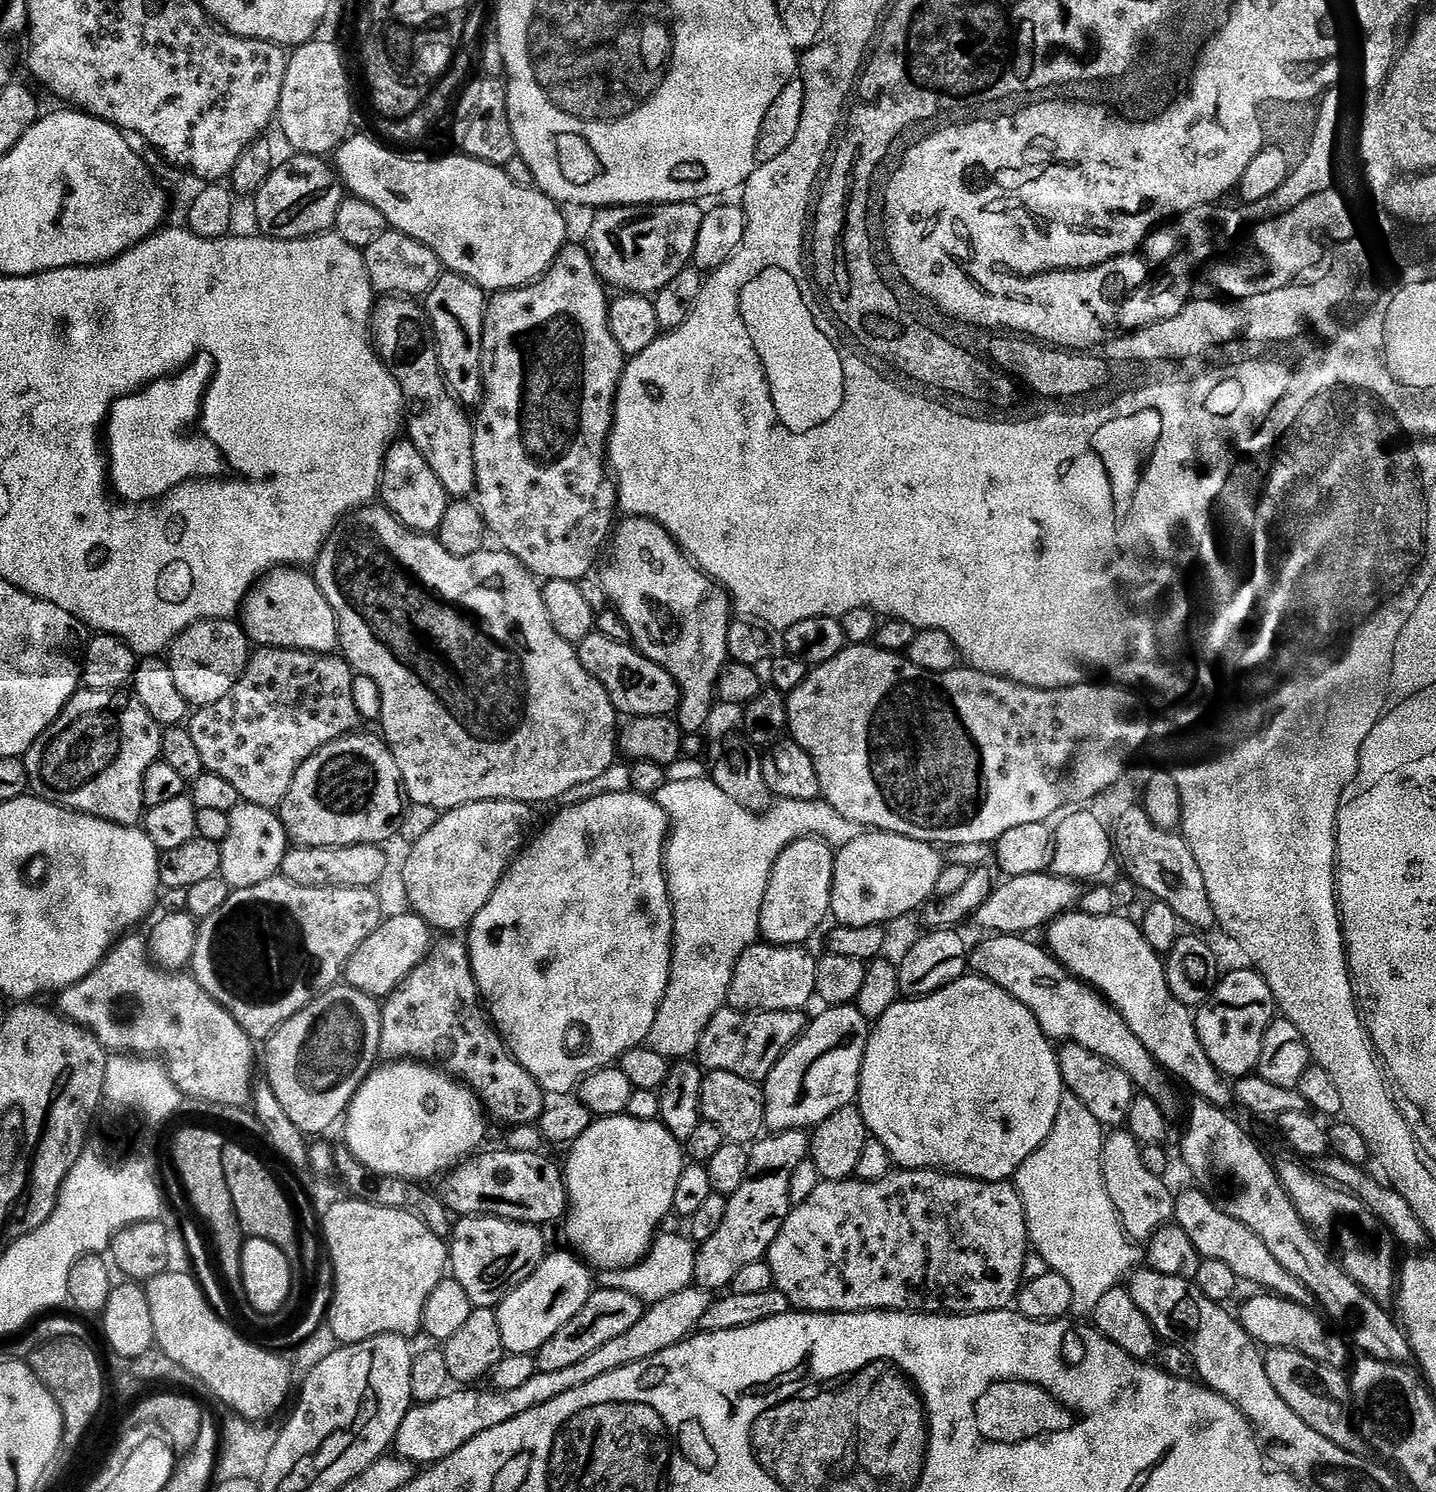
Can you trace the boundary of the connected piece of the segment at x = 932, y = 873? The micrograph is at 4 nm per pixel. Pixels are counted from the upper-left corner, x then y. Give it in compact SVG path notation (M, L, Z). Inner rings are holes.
M865 830L862 838L854 838L850 846L842 846L835 853L834 882L832 883L832 910L837 925L888 926L891 920L900 920L912 911L923 909L937 895L936 887L942 869L942 856L933 845L899 836L893 832Z

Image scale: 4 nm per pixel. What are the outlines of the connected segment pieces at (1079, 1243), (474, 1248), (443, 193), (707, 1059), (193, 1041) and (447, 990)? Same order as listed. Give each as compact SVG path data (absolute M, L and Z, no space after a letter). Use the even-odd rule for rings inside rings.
M1065 1091L1058 1118L1042 1146L1022 1162L1017 1170L1014 1183L1024 1202L1024 1213L1028 1218L1028 1239L1031 1247L1047 1262L1051 1271L1062 1274L1074 1290L1072 1312L1084 1318L1095 1313L1098 1302L1118 1285L1141 1263L1142 1248L1129 1236L1118 1210L1106 1190L1102 1154L1106 1128L1072 1091Z
M465 1216L456 1222L450 1239L450 1272L462 1290L470 1294L473 1308L499 1308L509 1294L542 1266L550 1251L545 1229L540 1226L494 1216Z
M352 134L344 141L338 152L338 168L345 189L359 200L370 202L370 206L378 206L395 231L404 232L433 248L449 273L472 280L486 293L522 288L540 279L552 267L556 255L569 243L561 205L535 187L515 184L503 167L463 154L444 156L441 160L428 160L423 164L408 156L395 156L392 153L395 151L387 143L376 140Z
M726 1006L710 1018L710 1026L706 1026L706 1034L702 1034L699 1063L708 1072L729 1072L738 1074L738 1078L763 1082L789 1048L804 1035L804 1015L803 1011L739 1012Z
M129 935L127 938L121 939L85 980L80 980L74 986L65 988L63 992L59 993L59 1011L67 1016L68 1019L74 1021L75 1024L81 1024L83 1028L87 1028L89 1032L93 1032L93 1034L100 1039L101 1046L106 1049L115 1050L117 1053L159 1054L161 1057L166 1058L166 1065L174 1082L180 1087L185 1097L192 1099L193 1096L193 1101L199 1102L205 1100L206 1102L214 1102L222 1106L234 1106L235 1108L243 1108L251 1105L254 1097L252 1075L256 1072L256 1064L258 1068L258 1048L252 1037L246 1034L246 1030L242 1030L242 1026L238 1026L238 1022L235 1018L233 1018L217 1000L210 994L206 994L206 990L202 990L202 986L196 981L195 976L191 974L173 974L171 972L160 971L160 969L152 963L148 955L147 943L145 943L143 939L139 940L138 937L131 936L132 935Z
M437 939L421 964L383 1001L382 1007L381 1057L389 1056L392 1062L423 1062L447 1072L476 1093L493 1121L532 1125L539 1121L546 1093L513 1058L504 1037L496 1031L482 1003L463 939Z

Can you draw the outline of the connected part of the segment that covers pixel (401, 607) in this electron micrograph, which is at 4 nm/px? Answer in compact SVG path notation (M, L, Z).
M373 502L349 512L348 515L337 524L336 529L328 536L328 541L322 546L320 556L314 562L316 584L322 590L324 597L330 602L330 606L334 610L336 621L340 627L339 651L361 677L363 677L362 675L369 676L369 678L380 687L380 724L384 727L382 739L384 743L388 745L388 749L394 754L394 762L398 762L398 770L402 770L404 791L407 799L411 801L412 804L417 804L418 806L434 807L440 814L449 812L451 808L466 806L470 802L482 802L483 800L517 800L529 806L544 804L547 800L556 802L559 801L562 794L566 794L566 790L571 790L573 786L578 786L582 782L590 782L593 778L598 778L600 775L606 774L606 770L610 770L610 766L617 763L618 760L618 723L616 724L616 720L618 721L618 713L616 707L612 705L612 699L606 694L602 682L598 682L598 678L594 678L585 670L580 661L579 651L577 651L573 645L568 644L562 639L558 634L558 630L554 630L554 626L550 622L550 614L546 612L544 593L541 585L538 583L537 577L528 571L528 568L521 560L514 558L507 550L495 551L496 552L485 550L478 554L470 554L469 556L455 556L454 554L450 554L450 550L446 550L446 546L442 546L435 535L415 532L412 528L407 528L393 512L388 511L387 508L381 506L379 503Z

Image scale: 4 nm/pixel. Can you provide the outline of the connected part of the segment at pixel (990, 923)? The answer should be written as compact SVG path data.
M1051 871L1022 874L1005 879L1005 884L995 889L992 897L976 912L975 923L980 923L988 934L1021 936L1047 929L1052 921L1077 907L1086 893L1081 881L1053 876Z

